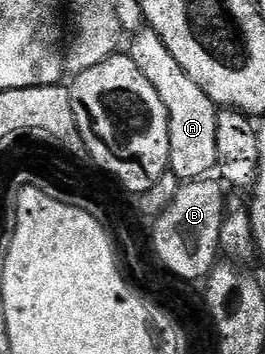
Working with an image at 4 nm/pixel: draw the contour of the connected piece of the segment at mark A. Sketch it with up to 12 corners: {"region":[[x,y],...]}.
{"region":[[155,30],[129,56],[169,115],[170,172],[216,168],[217,106]]}

